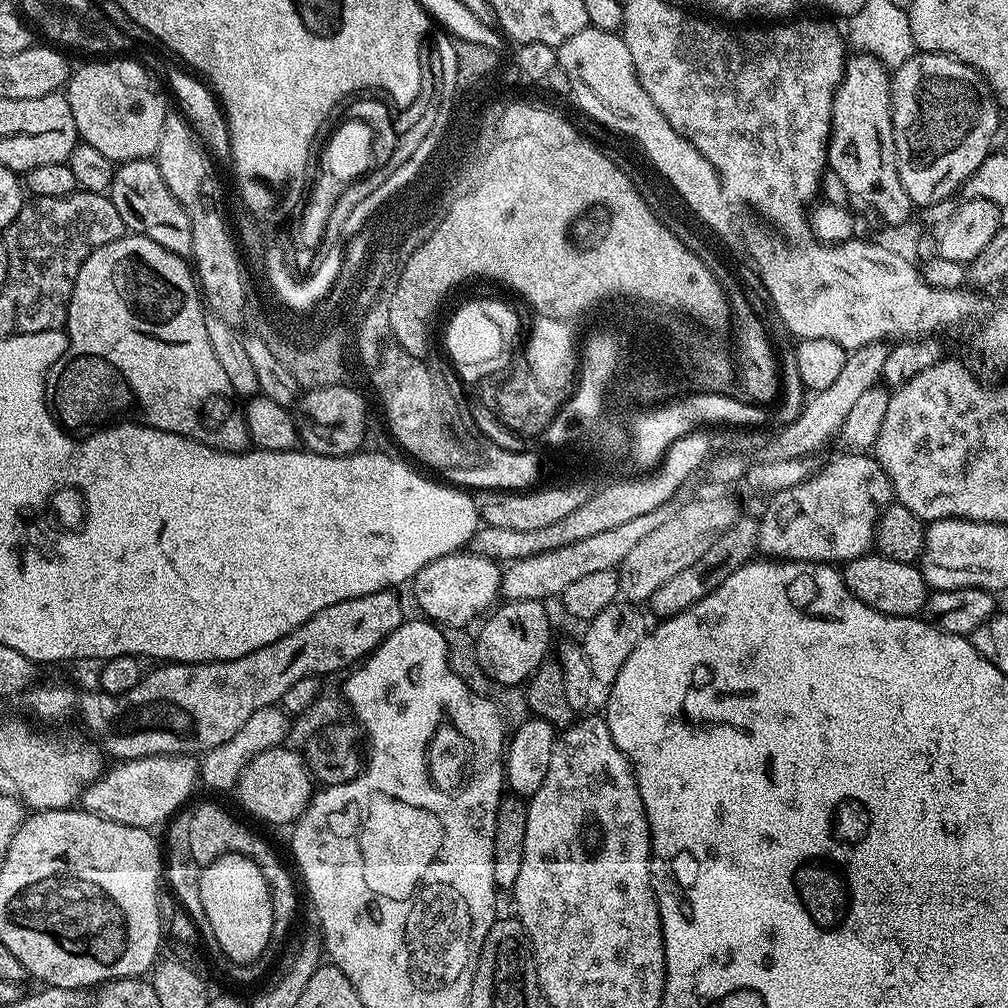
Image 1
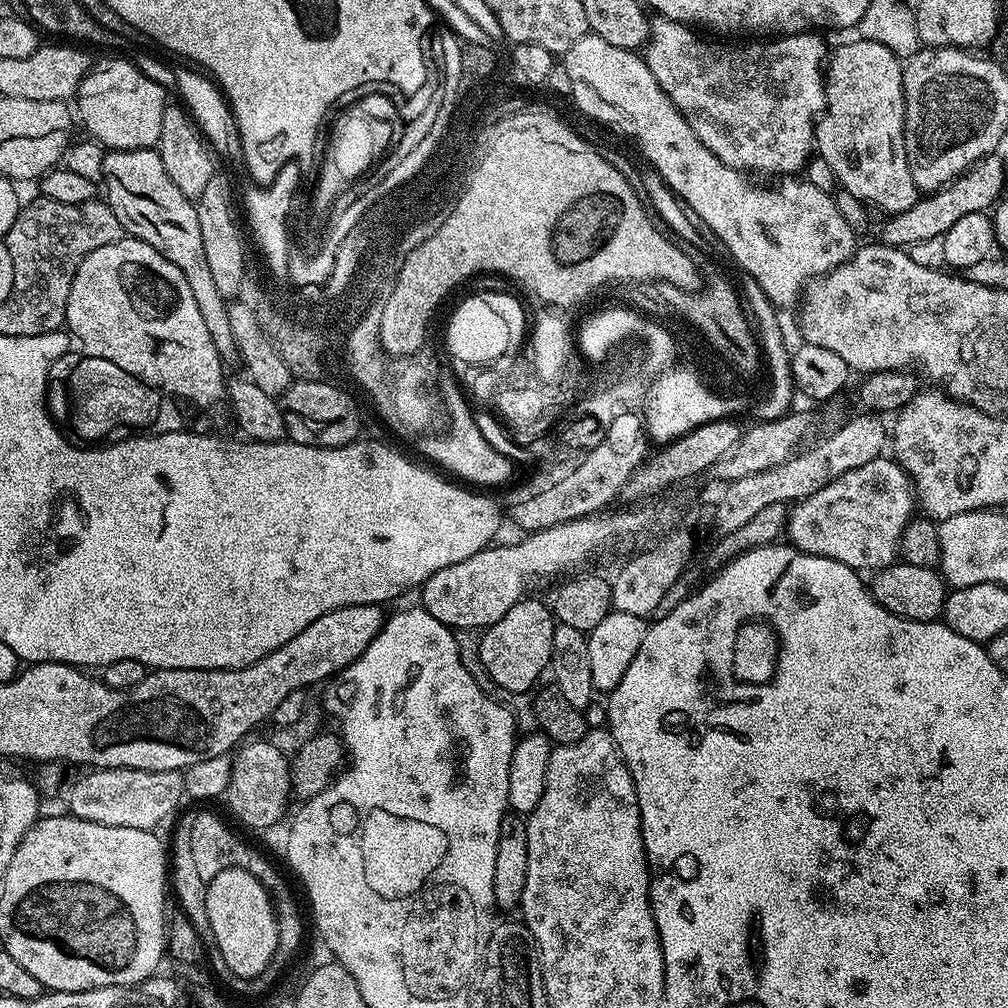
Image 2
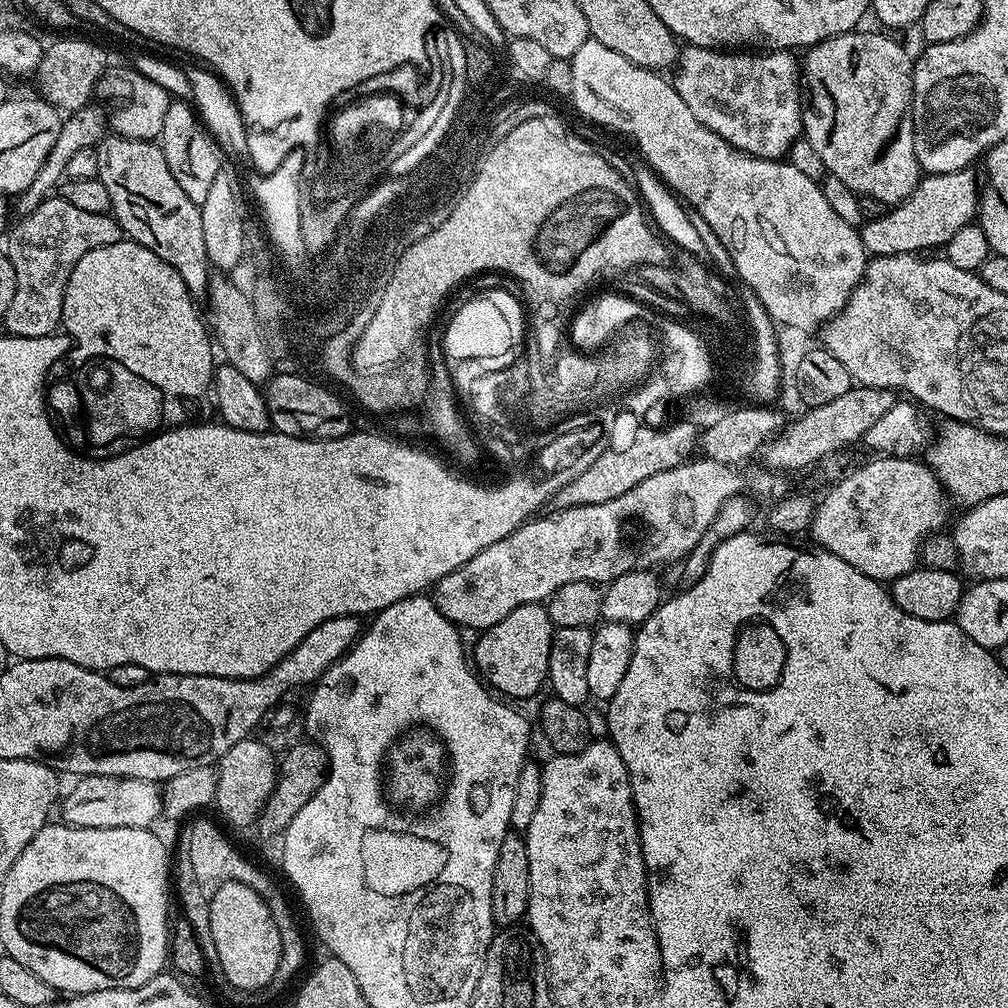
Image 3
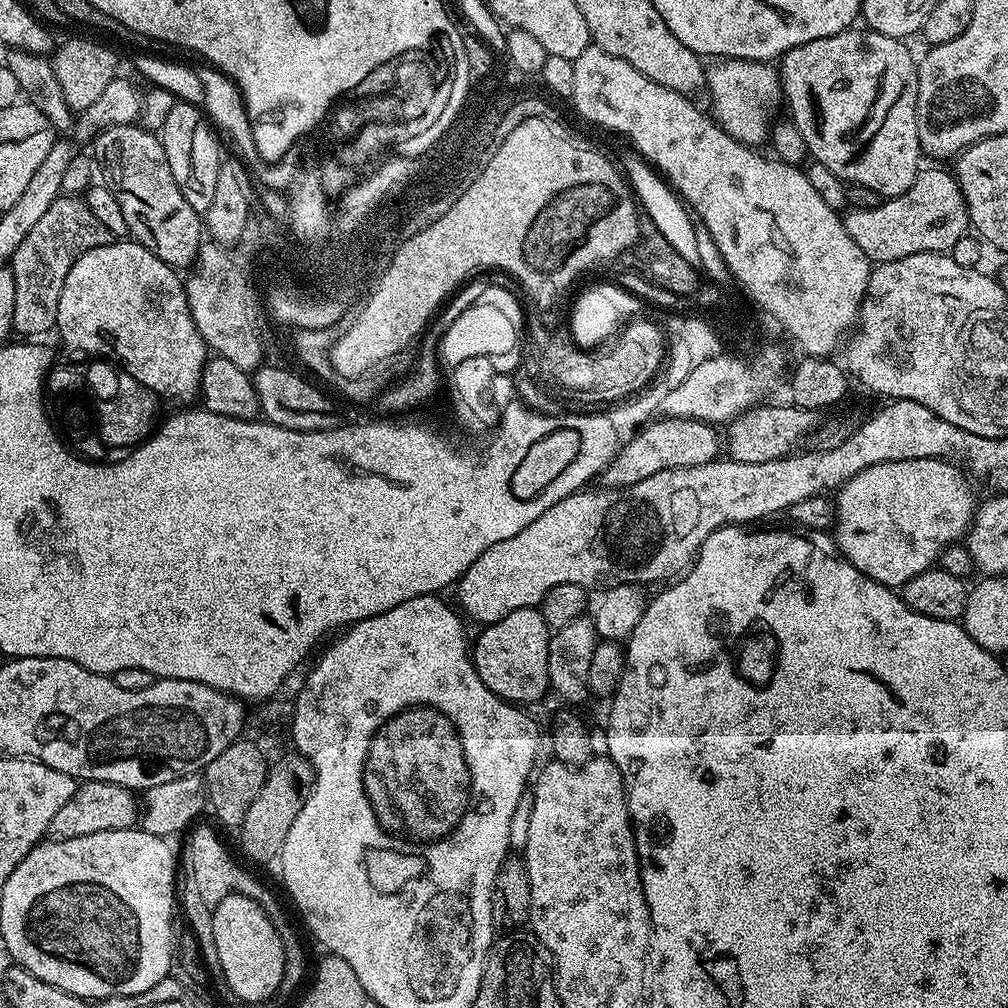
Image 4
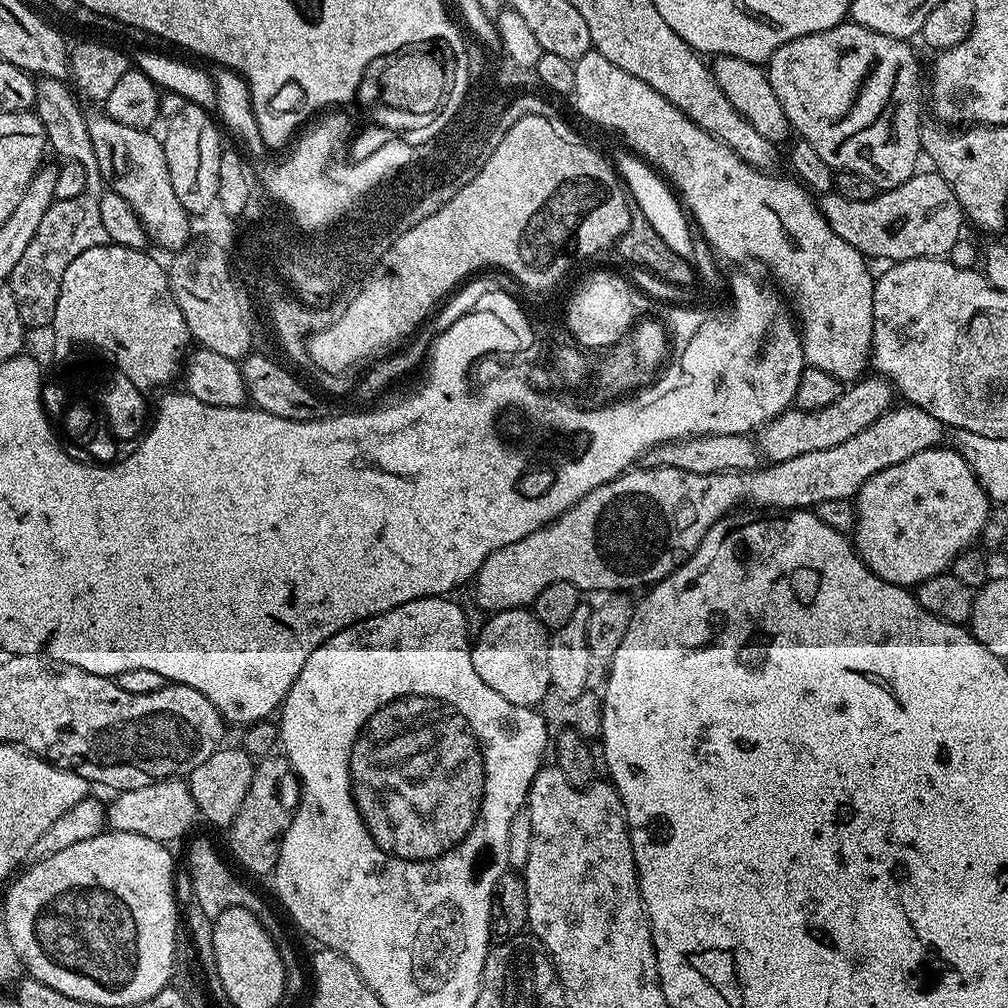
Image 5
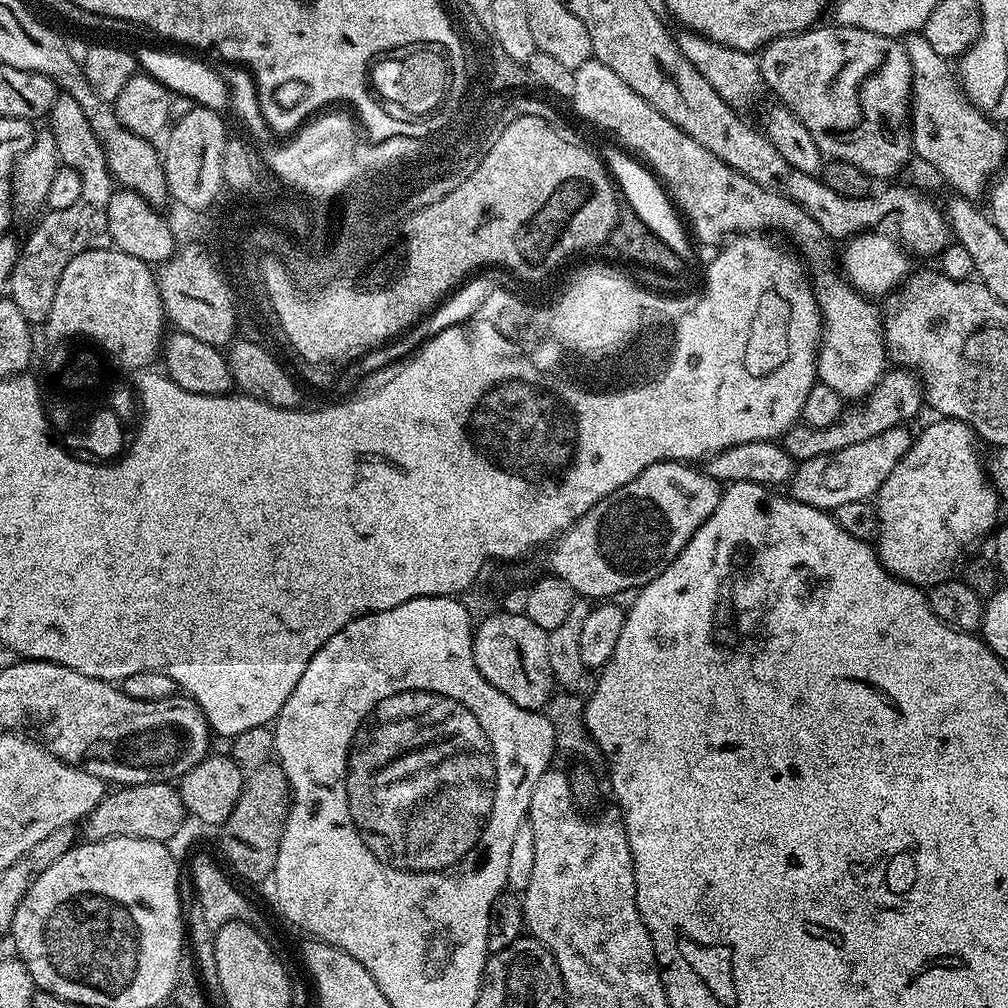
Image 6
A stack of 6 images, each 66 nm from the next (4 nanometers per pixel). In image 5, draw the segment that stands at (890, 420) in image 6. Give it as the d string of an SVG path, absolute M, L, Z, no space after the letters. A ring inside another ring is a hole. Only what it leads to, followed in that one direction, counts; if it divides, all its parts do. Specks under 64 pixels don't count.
M872 374L849 383L840 397L822 410L807 412L804 408L793 406L759 429L755 441L760 455L765 461L777 464L790 462L790 458L798 458L801 454L814 454L814 450L830 450L838 446L838 442L846 442L846 438L854 438L854 434L862 434L862 430L878 422L878 418L893 407L892 396L892 385L883 376Z

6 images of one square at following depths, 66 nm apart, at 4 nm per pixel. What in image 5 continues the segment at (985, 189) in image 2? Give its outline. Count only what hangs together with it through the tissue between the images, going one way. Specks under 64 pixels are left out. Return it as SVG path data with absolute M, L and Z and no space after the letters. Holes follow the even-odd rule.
M934 170L917 171L916 175L905 182L904 185L894 186L888 191L877 191L876 196L869 201L856 202L844 198L835 190L821 195L818 207L823 212L826 222L830 222L830 228L838 238L850 242L854 250L858 250L866 258L873 261L895 262L897 260L909 260L910 258L948 258L952 256L954 246L962 238L960 232L966 225L964 211L960 208L958 198L954 198L954 190Z

